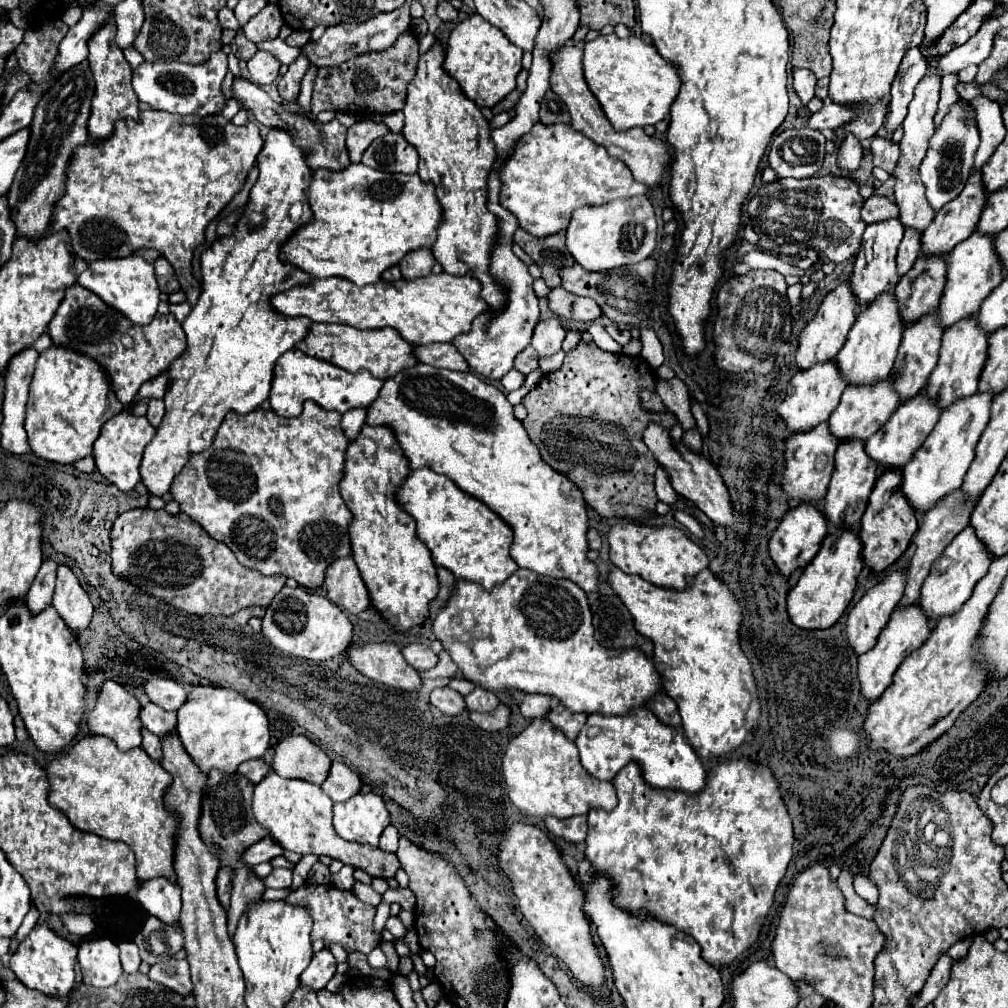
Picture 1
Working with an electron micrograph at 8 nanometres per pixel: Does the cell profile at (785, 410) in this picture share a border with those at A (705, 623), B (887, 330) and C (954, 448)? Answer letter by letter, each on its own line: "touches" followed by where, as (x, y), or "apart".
A: apart
B: touches (839, 374)
C: apart

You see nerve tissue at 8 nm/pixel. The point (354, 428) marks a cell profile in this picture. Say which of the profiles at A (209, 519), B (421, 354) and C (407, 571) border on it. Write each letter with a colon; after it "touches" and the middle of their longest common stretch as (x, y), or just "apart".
A: touches (341, 430)
B: apart
C: touches (358, 434)

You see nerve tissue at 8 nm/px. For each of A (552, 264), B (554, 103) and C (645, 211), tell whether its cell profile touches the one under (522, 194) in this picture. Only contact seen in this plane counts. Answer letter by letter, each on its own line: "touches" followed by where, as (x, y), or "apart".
A: touches (538, 236)
B: touches (553, 123)
C: touches (601, 204)

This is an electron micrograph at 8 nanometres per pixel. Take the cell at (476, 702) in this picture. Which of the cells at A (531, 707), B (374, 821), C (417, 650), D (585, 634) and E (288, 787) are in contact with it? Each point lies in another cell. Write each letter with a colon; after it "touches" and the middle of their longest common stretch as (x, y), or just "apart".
A: apart
B: apart
C: apart
D: touches (485, 688)
E: apart

